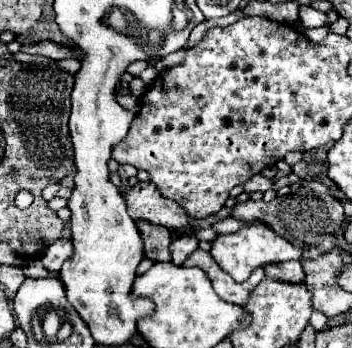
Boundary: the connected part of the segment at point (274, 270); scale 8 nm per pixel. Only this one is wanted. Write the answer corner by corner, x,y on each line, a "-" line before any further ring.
298,260
280,262
280,264
264,264
266,276
272,276
276,280
284,282
304,282
304,270

